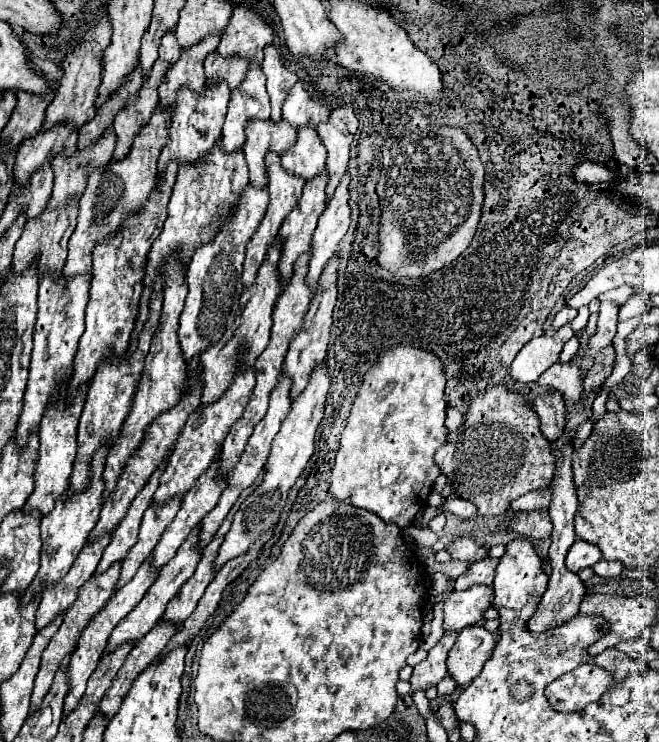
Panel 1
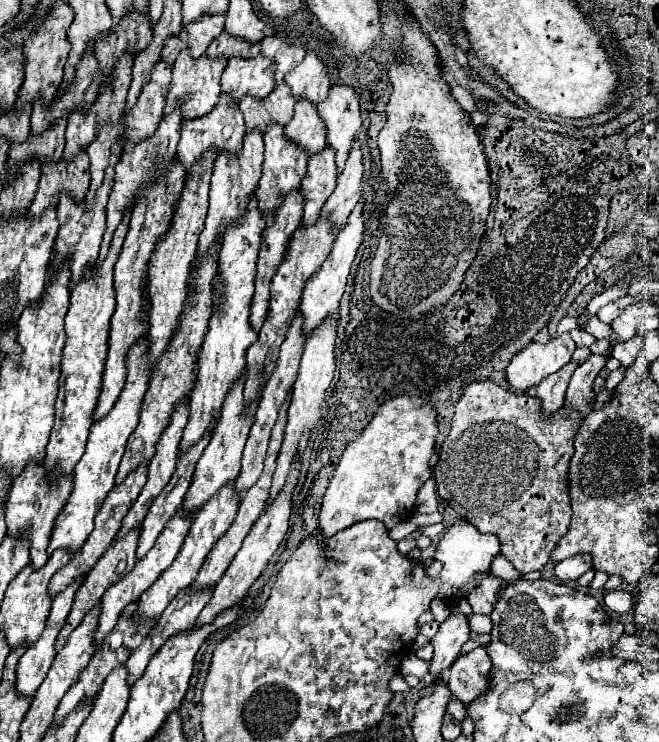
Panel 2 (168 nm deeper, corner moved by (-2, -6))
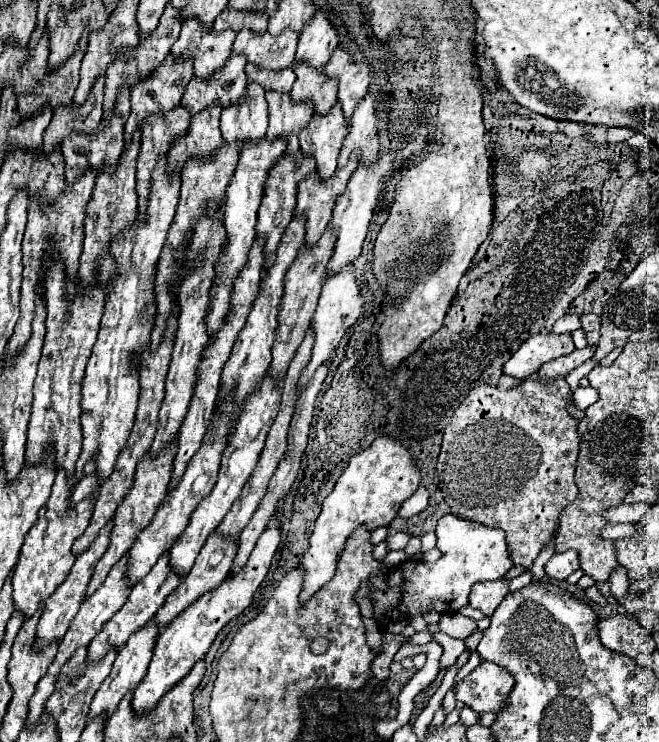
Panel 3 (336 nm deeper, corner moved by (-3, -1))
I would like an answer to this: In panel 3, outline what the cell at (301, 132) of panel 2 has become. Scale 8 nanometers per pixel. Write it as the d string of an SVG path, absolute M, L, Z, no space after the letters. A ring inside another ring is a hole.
M294 67L296 83L290 99L294 103L312 103L316 115L326 115L336 103L336 87L332 79L312 67Z

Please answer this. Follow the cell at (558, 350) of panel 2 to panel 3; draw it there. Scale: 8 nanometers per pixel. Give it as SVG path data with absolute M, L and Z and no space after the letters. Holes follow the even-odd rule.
M538 333L538 335L532 335L508 359L508 363L504 365L504 373L524 381L526 377L538 373L538 369L544 363L548 363L552 359L558 359L562 355L568 355L574 349L576 347L574 347L574 341L572 341L570 333L562 333L562 335L556 335L556 333L540 335Z

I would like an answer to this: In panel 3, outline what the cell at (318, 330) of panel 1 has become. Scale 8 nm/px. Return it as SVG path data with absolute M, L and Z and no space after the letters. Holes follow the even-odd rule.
M380 159L378 165L374 165L372 169L362 171L362 167L358 167L354 171L354 175L350 177L348 187L340 195L336 209L334 209L334 217L330 221L330 227L334 227L334 231L336 231L336 243L332 249L332 257L326 265L326 275L334 275L334 273L342 271L346 265L354 263L354 259L358 257L358 251L360 251L362 241L364 241L366 231L368 231L368 221L372 219L372 211L378 203L378 195L384 189L384 175L386 173L388 173L388 165L386 165L386 161ZM360 177L366 177L366 179L360 179Z

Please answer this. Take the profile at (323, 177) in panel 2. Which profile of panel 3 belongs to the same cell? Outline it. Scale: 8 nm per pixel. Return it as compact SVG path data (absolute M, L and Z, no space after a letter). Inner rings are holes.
M338 103L334 105L334 111L326 115L326 119L314 119L310 121L310 127L302 131L302 155L310 155L316 161L316 171L322 179L330 179L336 171L338 155L344 145L346 137L346 121L342 119L342 111L338 111Z

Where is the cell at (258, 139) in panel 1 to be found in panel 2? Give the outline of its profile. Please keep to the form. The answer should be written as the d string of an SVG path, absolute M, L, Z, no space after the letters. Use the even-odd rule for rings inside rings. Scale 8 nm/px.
M283 82L265 100L253 100L253 96L243 96L239 108L247 122L247 132L265 130L269 122L287 124L293 116L295 98L289 92L289 86Z

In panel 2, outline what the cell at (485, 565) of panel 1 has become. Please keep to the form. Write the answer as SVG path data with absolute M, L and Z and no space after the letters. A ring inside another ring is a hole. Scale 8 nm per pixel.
M481 576L479 586L473 588L473 592L467 596L467 602L471 604L475 614L491 614L493 606L497 602L499 590L505 588L505 582L497 576Z

